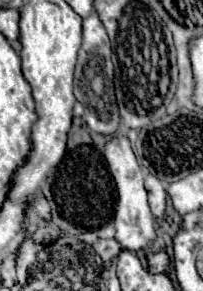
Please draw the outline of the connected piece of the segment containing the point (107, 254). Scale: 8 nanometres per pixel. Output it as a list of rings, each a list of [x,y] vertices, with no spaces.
[[[109,238],[109,240],[93,242],[93,250],[101,256],[103,268],[109,268],[109,266],[111,266],[111,260],[113,260],[115,256],[119,256],[121,246],[119,246],[119,242],[115,242],[115,238]]]

